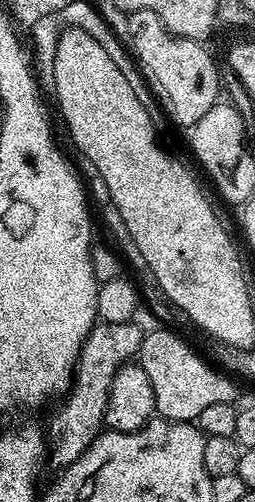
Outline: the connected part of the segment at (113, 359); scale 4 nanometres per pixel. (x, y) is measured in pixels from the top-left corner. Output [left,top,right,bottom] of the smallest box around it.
[45,322,144,466]

